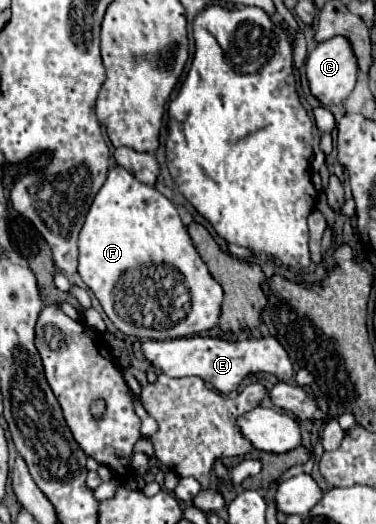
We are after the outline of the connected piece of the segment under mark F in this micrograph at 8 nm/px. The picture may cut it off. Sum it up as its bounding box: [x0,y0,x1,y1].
[79,166,223,340]

